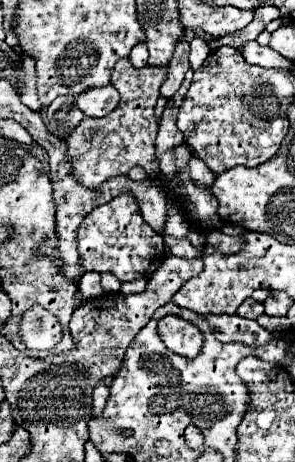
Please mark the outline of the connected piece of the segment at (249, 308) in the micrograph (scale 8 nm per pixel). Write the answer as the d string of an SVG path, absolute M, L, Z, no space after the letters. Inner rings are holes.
M251 297L245 299L245 301L241 303L241 307L237 309L237 315L245 317L245 319L257 319L261 313L263 313L263 305L257 303L257 301L251 299Z

